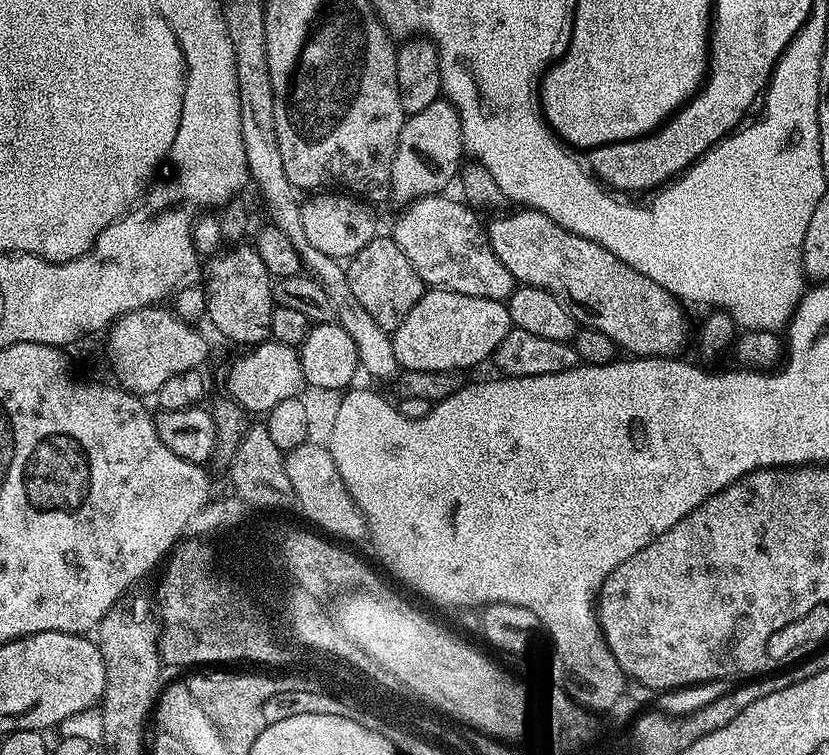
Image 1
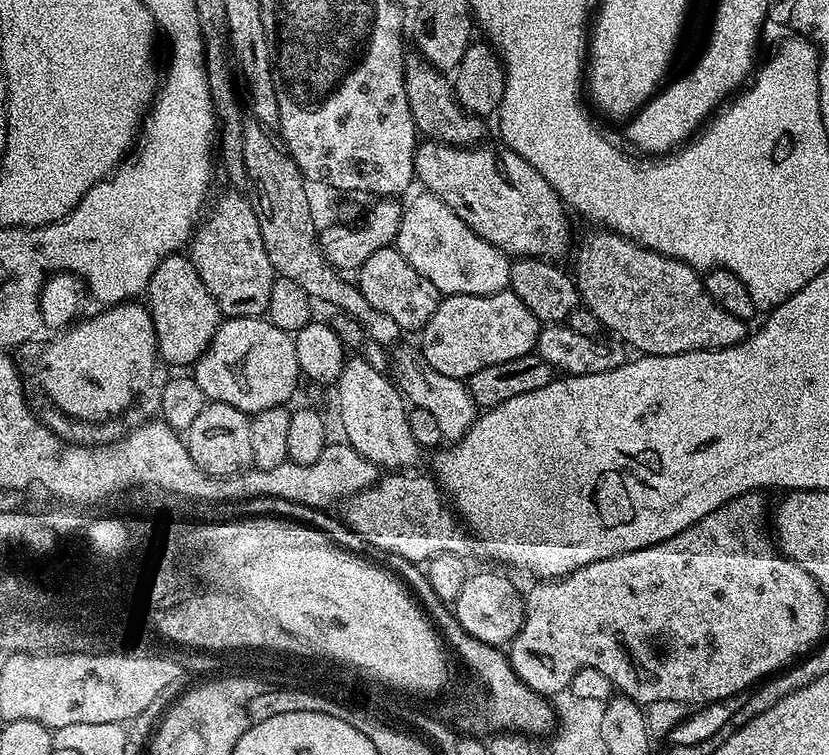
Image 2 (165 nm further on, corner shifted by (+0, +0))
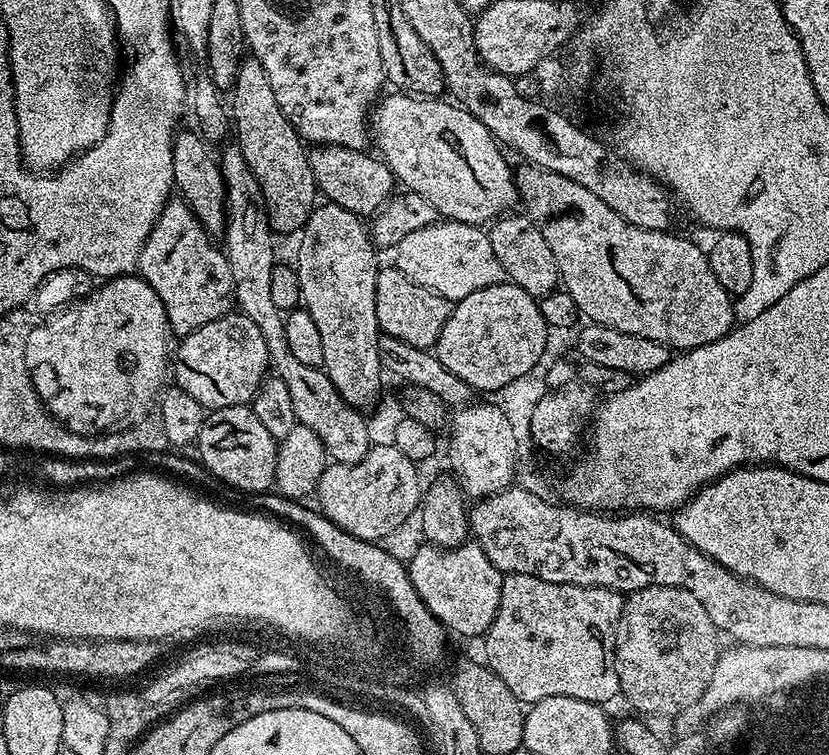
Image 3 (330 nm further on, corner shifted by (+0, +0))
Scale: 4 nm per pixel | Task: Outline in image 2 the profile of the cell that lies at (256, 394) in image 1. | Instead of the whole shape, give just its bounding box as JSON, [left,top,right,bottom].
[194,316,302,414]

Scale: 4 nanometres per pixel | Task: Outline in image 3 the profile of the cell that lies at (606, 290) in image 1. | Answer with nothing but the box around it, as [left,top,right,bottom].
[370,94,518,226]

